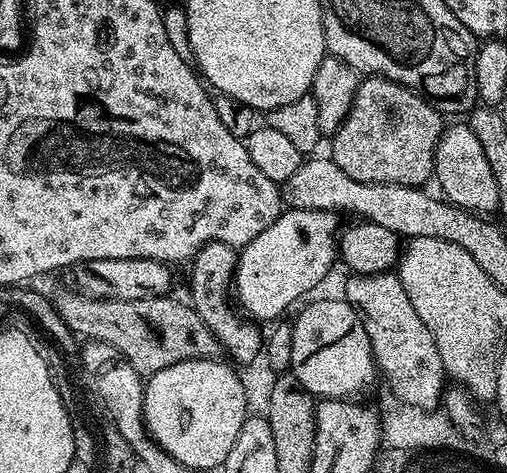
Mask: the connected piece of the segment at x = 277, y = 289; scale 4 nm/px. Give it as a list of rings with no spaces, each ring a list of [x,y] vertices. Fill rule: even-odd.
[[[284,209],[270,229],[239,248],[234,276],[234,299],[239,310],[253,321],[276,319],[299,295],[312,291],[338,259],[338,226],[335,210]]]

